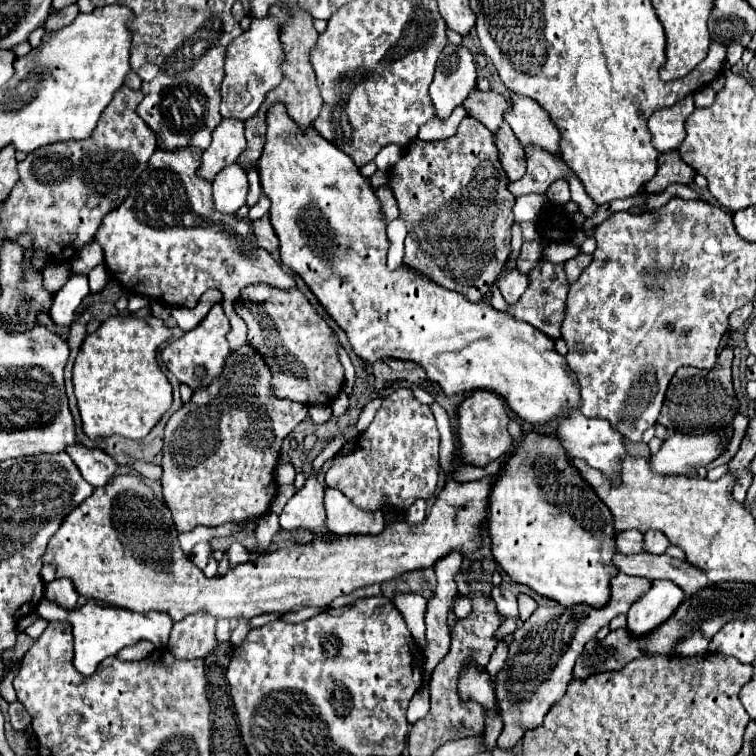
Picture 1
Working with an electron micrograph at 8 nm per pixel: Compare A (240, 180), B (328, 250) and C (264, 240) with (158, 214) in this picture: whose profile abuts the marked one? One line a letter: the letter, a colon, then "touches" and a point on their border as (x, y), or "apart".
A: touches (214, 204)
B: touches (286, 268)
C: touches (255, 239)

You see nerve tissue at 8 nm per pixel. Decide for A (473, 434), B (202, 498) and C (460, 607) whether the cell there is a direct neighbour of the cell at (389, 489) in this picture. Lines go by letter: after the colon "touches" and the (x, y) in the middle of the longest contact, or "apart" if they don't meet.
A: apart
B: apart
C: apart

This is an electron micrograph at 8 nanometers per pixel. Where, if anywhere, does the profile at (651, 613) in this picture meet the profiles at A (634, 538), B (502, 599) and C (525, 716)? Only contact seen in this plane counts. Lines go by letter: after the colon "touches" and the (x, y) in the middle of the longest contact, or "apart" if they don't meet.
A: apart
B: apart
C: touches (640, 598)

